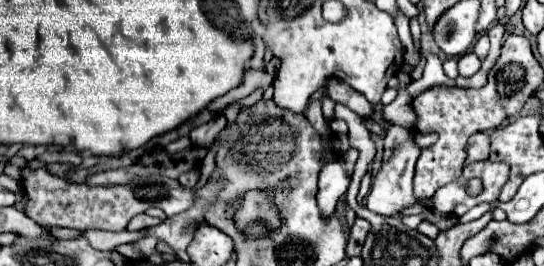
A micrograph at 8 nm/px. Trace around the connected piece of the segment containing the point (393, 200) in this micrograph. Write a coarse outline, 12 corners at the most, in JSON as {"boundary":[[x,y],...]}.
{"boundary":[[416,143],[398,145],[372,181],[366,207],[378,215],[416,203]]}

